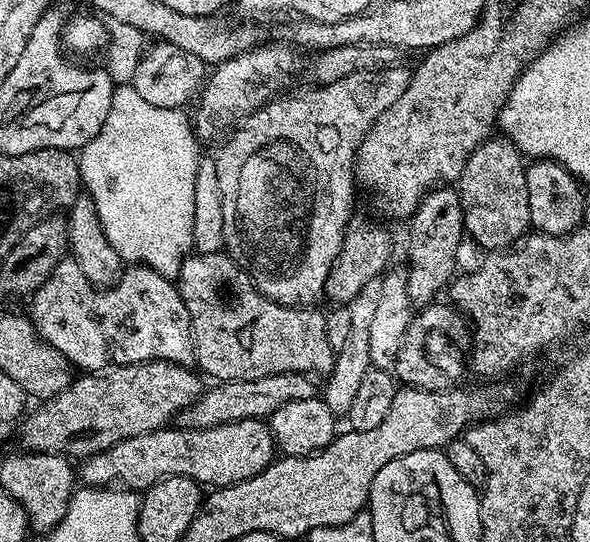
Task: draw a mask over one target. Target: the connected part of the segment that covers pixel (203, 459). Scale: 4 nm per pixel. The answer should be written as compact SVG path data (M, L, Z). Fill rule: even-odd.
M262 419L239 420L212 426L206 430L162 428L143 436L131 436L111 448L84 459L79 478L89 488L124 488L144 492L159 480L171 476L187 476L202 484L220 488L254 478L268 468L275 458L275 443L269 427Z

